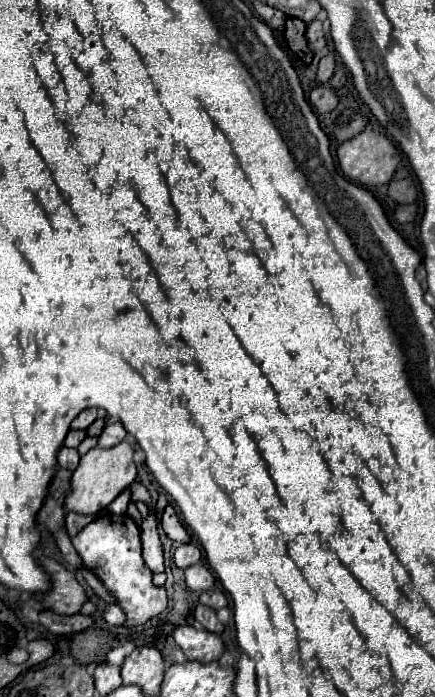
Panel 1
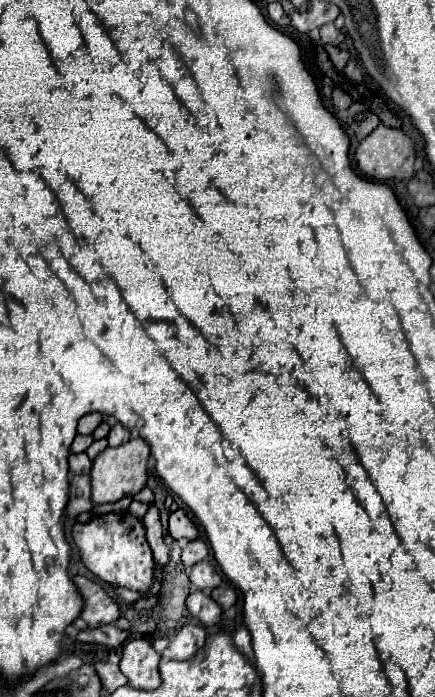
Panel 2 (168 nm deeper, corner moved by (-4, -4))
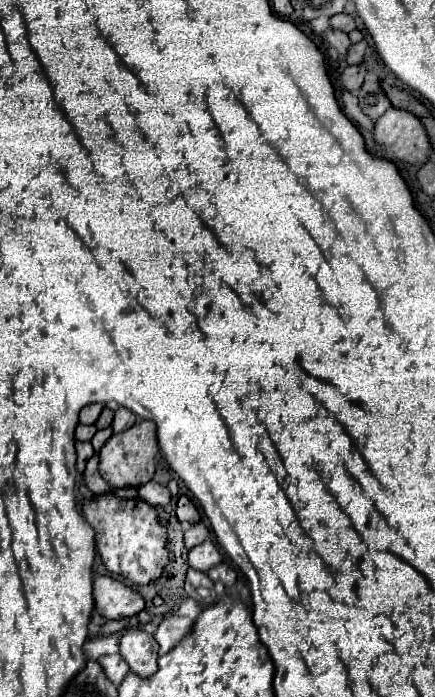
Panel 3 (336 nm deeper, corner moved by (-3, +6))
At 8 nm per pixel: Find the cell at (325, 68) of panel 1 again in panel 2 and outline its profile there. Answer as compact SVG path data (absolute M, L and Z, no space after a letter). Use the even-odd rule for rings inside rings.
M336 46L326 48L326 52L328 52L330 62L334 64L334 68L336 68L338 72L342 72L342 70L344 70L344 66L346 66L346 62L348 62L348 52L346 52L346 50L338 50Z

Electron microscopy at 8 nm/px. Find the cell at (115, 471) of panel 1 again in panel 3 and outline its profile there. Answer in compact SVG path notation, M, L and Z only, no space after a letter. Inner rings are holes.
M117 408L111 428L119 434L113 434L109 438L109 442L99 452L99 456L101 456L101 474L111 486L117 486L117 488L125 488L125 486L139 488L141 484L147 484L155 474L155 458L159 454L155 424L149 422L149 420L139 420L137 424L135 422L137 422L137 416L133 412L129 412L127 408Z

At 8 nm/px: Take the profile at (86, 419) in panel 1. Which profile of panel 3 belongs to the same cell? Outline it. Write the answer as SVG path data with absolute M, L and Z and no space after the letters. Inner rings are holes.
M89 404L89 406L85 406L81 410L81 416L79 416L81 424L95 424L95 420L101 414L101 410L103 410L103 404Z

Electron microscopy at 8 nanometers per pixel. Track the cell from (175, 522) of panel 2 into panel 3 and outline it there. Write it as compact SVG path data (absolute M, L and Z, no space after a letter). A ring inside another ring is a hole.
M181 496L179 502L177 502L177 518L181 522L199 522L199 510L195 508L195 504L187 498L187 496Z

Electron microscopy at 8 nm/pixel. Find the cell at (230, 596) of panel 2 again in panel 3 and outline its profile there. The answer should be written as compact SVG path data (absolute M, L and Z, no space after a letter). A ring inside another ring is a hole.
M221 562L219 566L209 568L209 570L207 570L207 576L209 576L213 582L223 582L227 588L233 586L233 584L235 584L235 578L237 578L235 570L233 570L227 562Z

